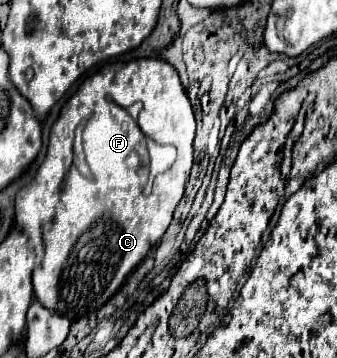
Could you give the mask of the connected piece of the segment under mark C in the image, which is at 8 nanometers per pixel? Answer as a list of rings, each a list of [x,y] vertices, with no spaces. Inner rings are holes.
[[[151,57],[151,58],[140,58],[140,59],[132,60],[129,62],[112,62],[112,63],[106,64],[101,69],[102,70],[99,70],[93,75],[89,76],[85,80],[85,82],[82,84],[82,86],[79,88],[79,90],[66,102],[66,104],[64,104],[64,106],[62,106],[62,109],[60,111],[60,116],[58,116],[58,120],[54,122],[54,126],[52,126],[52,129],[50,132],[50,144],[48,144],[48,152],[46,152],[46,158],[44,158],[44,162],[40,164],[40,168],[38,168],[38,172],[36,172],[36,176],[34,176],[34,180],[32,180],[32,182],[30,182],[28,186],[24,186],[24,188],[22,188],[20,192],[18,192],[18,194],[20,194],[20,200],[22,200],[22,196],[24,196],[24,190],[26,190],[26,208],[22,208],[22,206],[20,206],[20,210],[26,210],[26,212],[24,212],[24,214],[26,214],[26,216],[24,216],[24,220],[26,220],[26,230],[40,230],[40,242],[44,242],[44,252],[42,252],[42,254],[38,256],[38,262],[36,262],[36,266],[34,266],[34,296],[36,296],[36,300],[38,300],[40,304],[44,304],[44,306],[48,306],[48,308],[50,308],[50,310],[54,310],[56,314],[64,314],[64,316],[66,316],[66,318],[70,318],[70,320],[76,320],[76,318],[84,318],[84,316],[88,316],[88,314],[92,314],[92,312],[96,312],[96,310],[100,310],[100,308],[102,308],[102,306],[104,306],[104,304],[106,304],[106,302],[108,302],[108,300],[110,300],[110,298],[112,298],[112,296],[116,294],[116,290],[118,290],[118,288],[120,288],[120,286],[124,284],[124,280],[128,278],[128,274],[130,274],[130,272],[132,272],[132,270],[134,270],[134,268],[136,268],[136,266],[138,266],[138,264],[140,264],[140,262],[142,262],[142,260],[146,258],[146,254],[148,254],[148,252],[150,252],[150,250],[152,250],[152,248],[156,246],[156,242],[158,242],[158,240],[160,240],[160,238],[164,236],[164,232],[166,232],[166,228],[168,228],[168,226],[170,226],[170,222],[172,222],[172,216],[174,216],[174,210],[176,210],[176,206],[178,206],[178,202],[180,202],[180,198],[182,198],[182,194],[184,194],[184,186],[186,186],[186,180],[188,180],[188,176],[190,176],[190,168],[192,168],[192,160],[194,160],[194,156],[192,156],[192,152],[194,152],[194,148],[192,148],[192,142],[194,142],[194,134],[196,134],[196,124],[194,124],[194,110],[192,110],[192,106],[190,106],[190,100],[188,100],[188,96],[184,94],[184,88],[182,88],[182,84],[180,84],[180,76],[178,76],[178,72],[174,70],[174,66],[172,66],[172,64],[168,64],[168,62],[166,62],[166,60],[162,60],[162,58]],[[108,94],[132,94],[132,98],[140,98],[140,102],[144,104],[144,108],[142,108],[142,112],[140,112],[140,128],[144,128],[144,132],[148,134],[148,138],[150,138],[150,140],[154,140],[154,142],[158,142],[158,144],[174,144],[174,146],[178,148],[178,158],[176,158],[176,162],[174,162],[174,166],[172,166],[172,168],[170,168],[170,170],[168,170],[168,172],[164,174],[164,178],[160,178],[160,180],[162,180],[162,182],[160,182],[160,190],[158,190],[158,188],[156,188],[156,190],[152,190],[152,184],[154,180],[150,182],[150,188],[148,188],[148,183],[146,184],[146,182],[148,182],[148,177],[149,177],[149,156],[148,156],[148,172],[146,172],[146,170],[144,170],[144,172],[140,172],[138,168],[134,168],[134,170],[130,168],[128,172],[120,172],[120,174],[118,174],[118,172],[116,172],[116,174],[112,172],[112,174],[108,174],[108,176],[104,176],[104,178],[96,178],[96,176],[94,176],[94,172],[92,172],[90,176],[84,176],[84,174],[80,174],[80,172],[78,172],[78,168],[74,166],[74,162],[72,162],[72,156],[74,156],[74,150],[72,150],[72,142],[74,142],[75,130],[77,126],[79,125],[79,123],[82,123],[83,121],[85,121],[85,123],[88,124],[88,120],[90,120],[90,116],[92,116],[92,114],[96,112],[96,108],[98,108],[100,104],[106,104],[106,102],[113,102],[111,98],[108,96]]]

